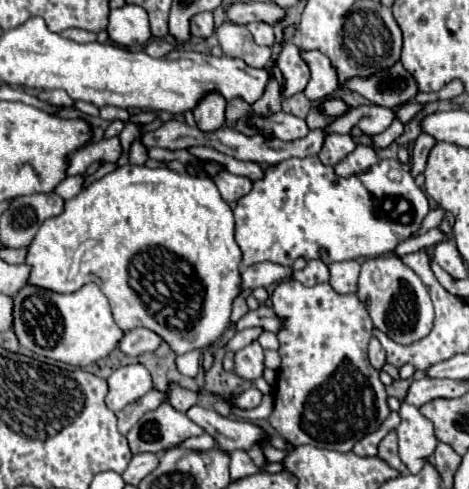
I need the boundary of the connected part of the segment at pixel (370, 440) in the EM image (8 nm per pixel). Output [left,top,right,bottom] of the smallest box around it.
[354,416,400,456]

